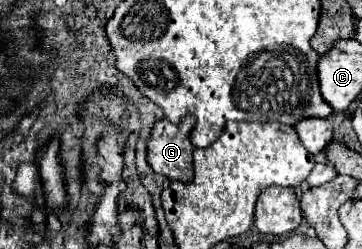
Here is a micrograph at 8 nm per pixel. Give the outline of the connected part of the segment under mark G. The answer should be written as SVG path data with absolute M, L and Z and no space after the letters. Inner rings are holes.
M184 117L178 125L168 119L156 121L148 141L148 163L154 173L182 183L192 181L192 153L196 149L190 141L190 127L194 123L186 123L188 119ZM180 127L186 131L180 131Z

